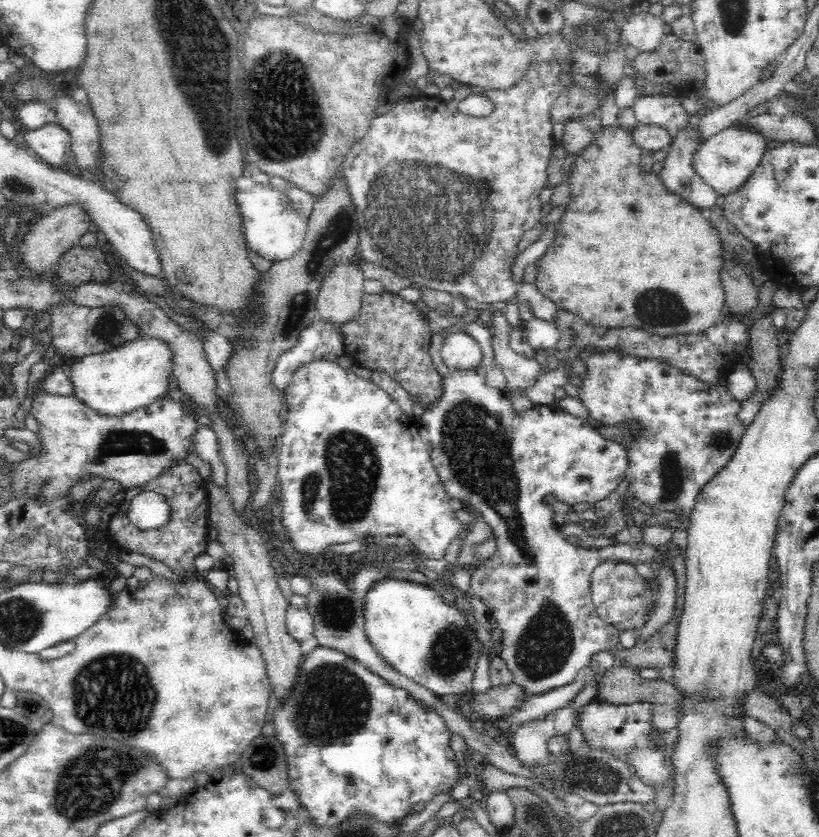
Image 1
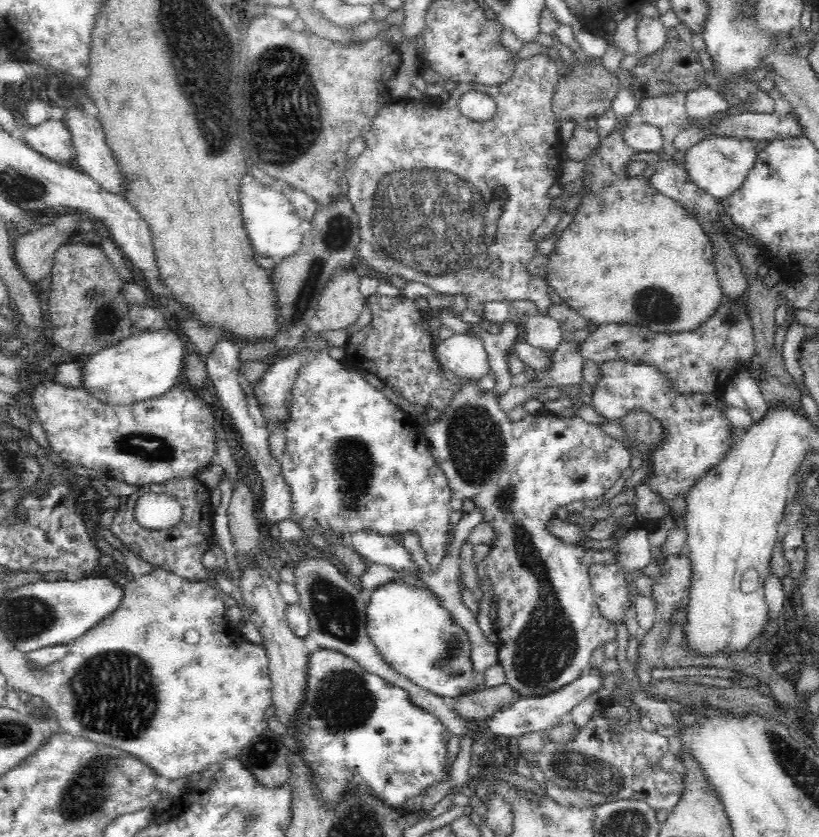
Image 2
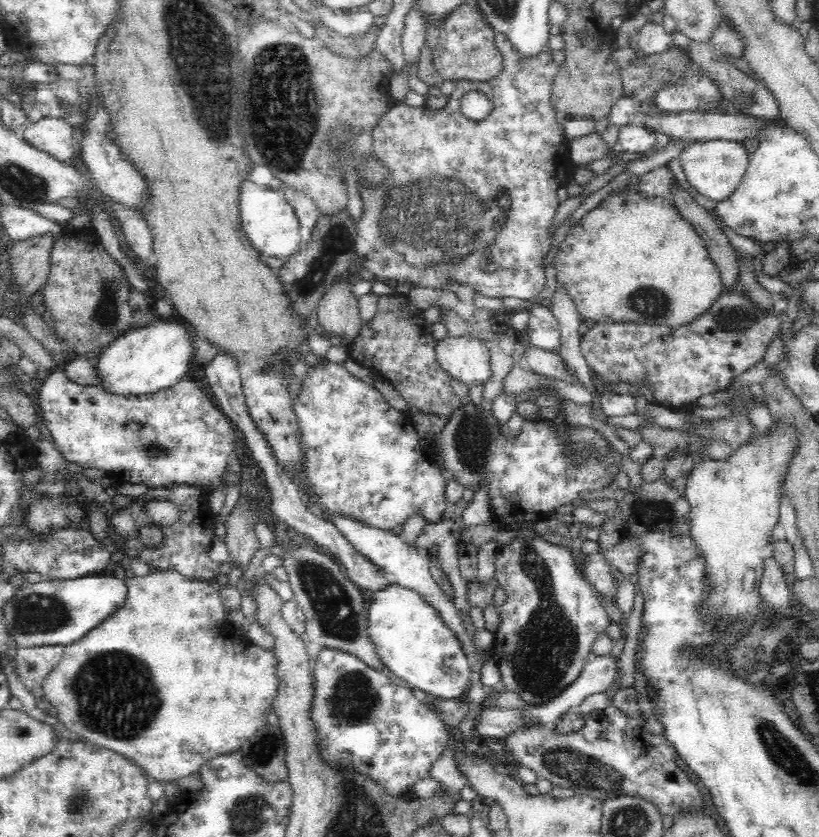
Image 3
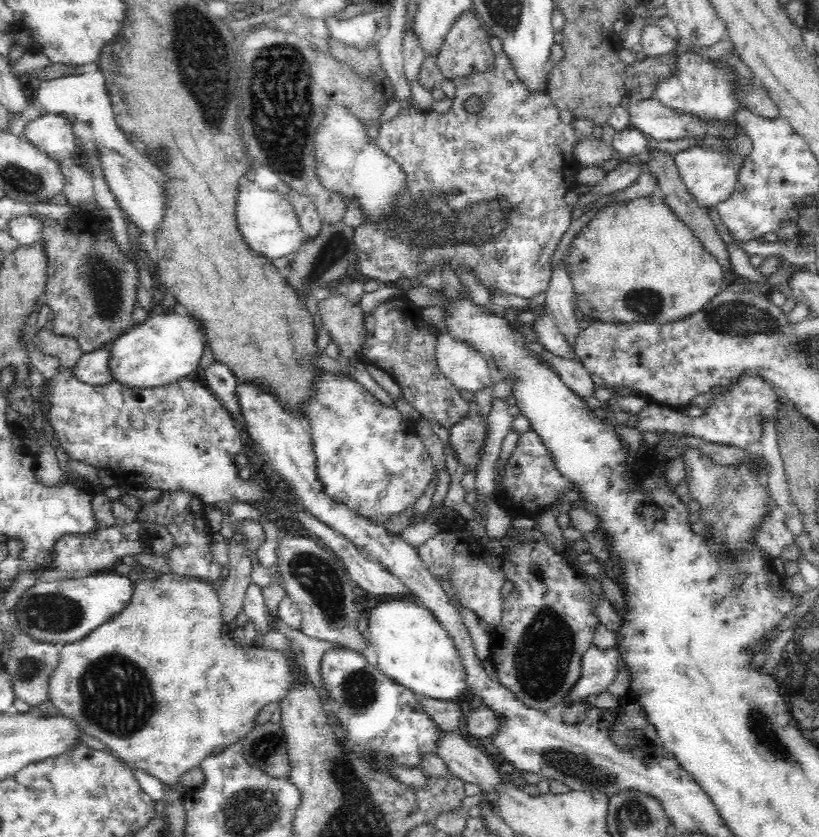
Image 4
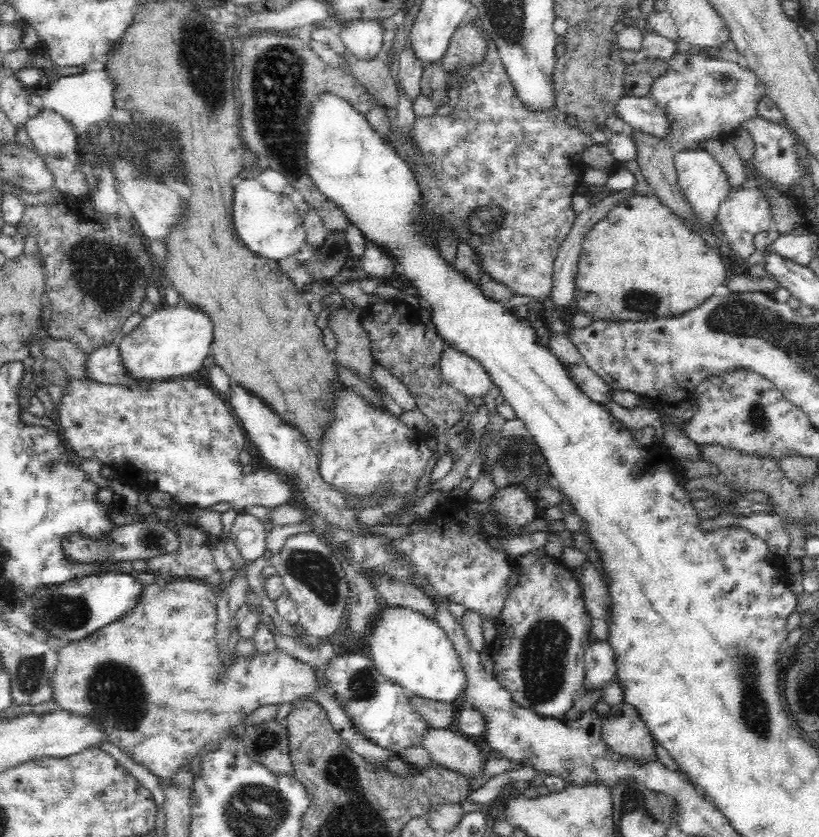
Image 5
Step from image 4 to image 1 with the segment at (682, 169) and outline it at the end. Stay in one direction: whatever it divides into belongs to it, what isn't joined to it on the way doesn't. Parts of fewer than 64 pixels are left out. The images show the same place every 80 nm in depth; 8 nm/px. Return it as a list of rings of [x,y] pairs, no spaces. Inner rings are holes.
[[[736,124],[700,143],[693,152],[691,167],[699,179],[718,196],[728,196],[738,190],[758,166],[759,160],[767,150],[766,142],[766,138],[755,132],[748,132]]]

